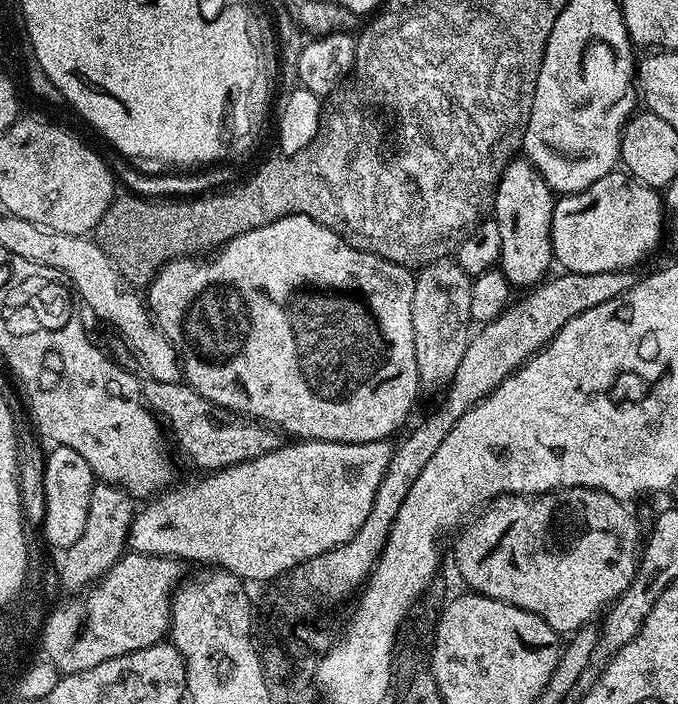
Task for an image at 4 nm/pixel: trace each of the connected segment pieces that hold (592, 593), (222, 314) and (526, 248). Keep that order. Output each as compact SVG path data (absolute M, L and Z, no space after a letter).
M597 488L546 492L535 499L527 496L497 496L459 533L456 568L461 578L472 587L469 589L473 593L530 610L530 614L541 616L555 632L577 632L579 628L591 625L592 619L601 615L605 605L617 600L632 585L630 570L636 570L637 564L616 554L614 532L620 526L616 522L638 523L630 522L633 513L628 508L625 501L616 500Z
M283 216L274 222L270 222L266 226L258 226L254 230L250 230L246 234L236 236L230 243L225 244L215 254L209 255L207 258L181 258L172 260L165 264L155 278L152 279L151 287L165 288L164 296L160 296L156 300L156 312L154 308L154 320L161 332L168 337L168 341L176 348L176 354L180 357L180 367L182 369L183 383L189 384L198 394L202 394L202 398L206 398L217 408L223 408L229 414L239 414L244 418L255 418L257 421L263 422L281 433L287 434L289 437L295 438L297 441L302 440L329 440L330 442L342 442L343 444L361 444L362 442L374 442L375 440L387 440L408 420L408 415L412 412L412 407L416 404L416 394L421 391L418 376L418 365L415 362L414 350L414 329L413 329L413 297L416 277L409 269L402 267L400 264L390 262L381 256L375 256L369 252L358 250L354 246L350 246L338 234L334 234L334 230L330 230L326 226L322 226L318 222L314 222L314 218L309 216Z
M528 159L509 160L498 182L494 218L498 222L498 231L502 234L498 268L513 289L528 290L539 285L549 275L548 267L553 267L552 219L556 202L557 197L552 187Z

